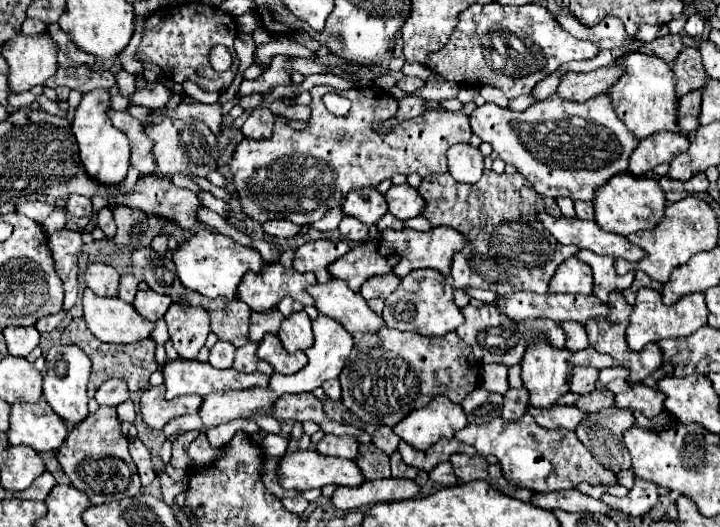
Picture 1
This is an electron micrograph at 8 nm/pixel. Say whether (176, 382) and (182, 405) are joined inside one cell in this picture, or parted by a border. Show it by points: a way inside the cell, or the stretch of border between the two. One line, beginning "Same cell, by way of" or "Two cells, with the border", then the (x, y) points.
Two cells, with the border (163, 385), (165, 386), (165, 397), (167, 399), (174, 399), (178, 396), (188, 394), (197, 394), (203, 397)

